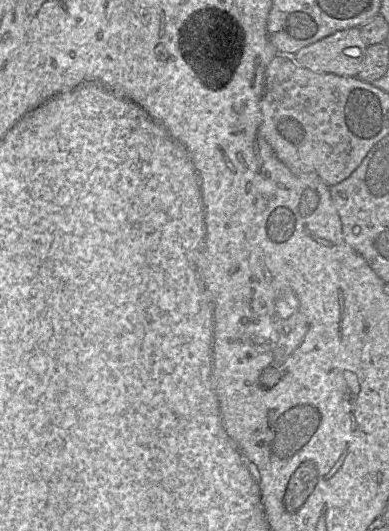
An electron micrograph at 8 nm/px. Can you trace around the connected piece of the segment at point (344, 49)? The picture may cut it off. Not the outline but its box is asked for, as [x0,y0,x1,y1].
[285,28,367,77]

